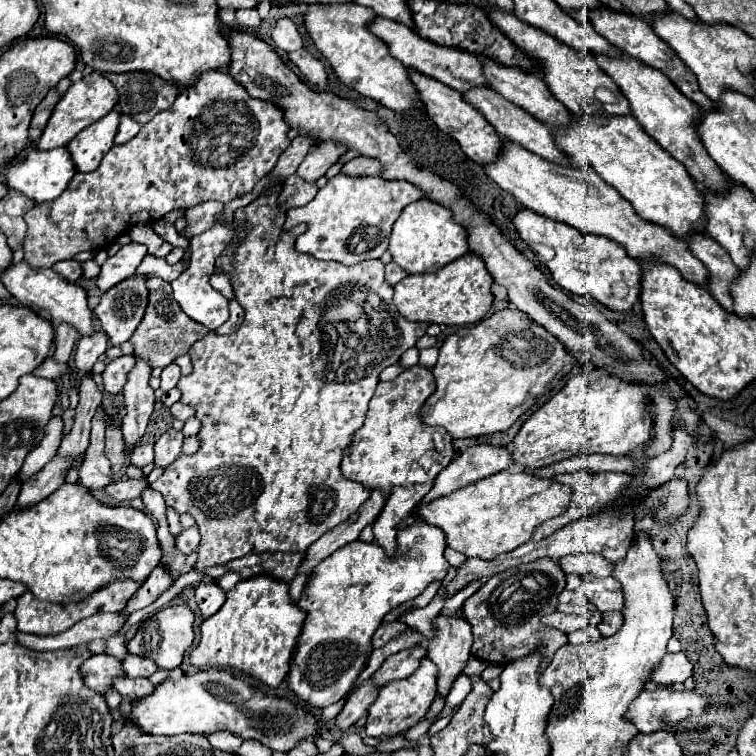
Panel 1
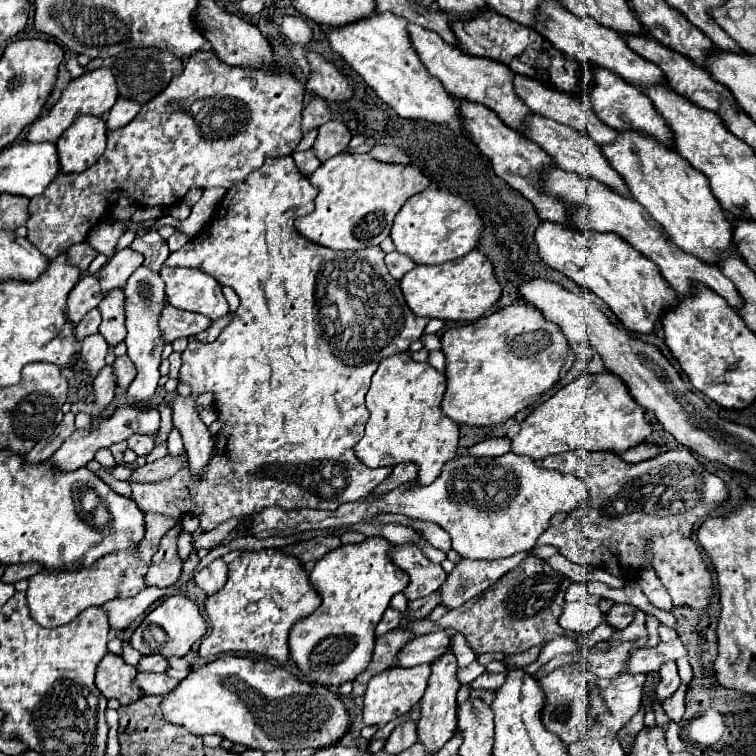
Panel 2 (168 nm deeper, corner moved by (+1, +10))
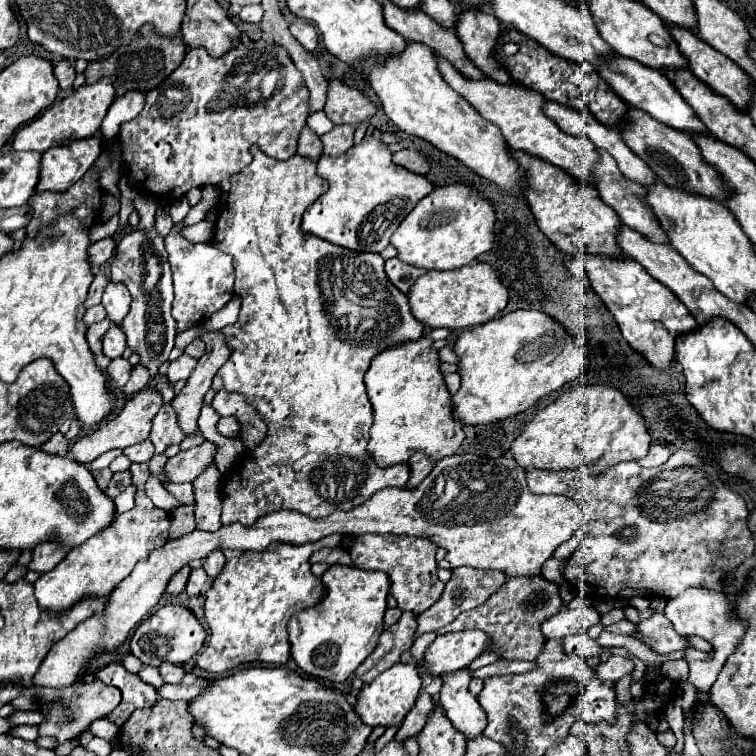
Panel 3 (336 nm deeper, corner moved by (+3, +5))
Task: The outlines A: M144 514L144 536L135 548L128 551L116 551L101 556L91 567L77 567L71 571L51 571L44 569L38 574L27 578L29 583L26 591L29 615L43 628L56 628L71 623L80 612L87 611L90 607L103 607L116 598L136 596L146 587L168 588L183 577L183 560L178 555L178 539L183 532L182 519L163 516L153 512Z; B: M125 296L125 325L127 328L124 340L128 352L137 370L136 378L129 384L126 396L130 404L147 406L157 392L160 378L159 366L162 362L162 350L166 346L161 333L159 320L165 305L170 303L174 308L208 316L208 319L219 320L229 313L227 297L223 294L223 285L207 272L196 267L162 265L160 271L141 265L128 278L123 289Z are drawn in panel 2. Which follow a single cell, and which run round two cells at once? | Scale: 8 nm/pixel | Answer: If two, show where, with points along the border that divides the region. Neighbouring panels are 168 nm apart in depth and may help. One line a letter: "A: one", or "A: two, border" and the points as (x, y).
A: two, border (176, 520), (160, 539), (159, 546), (152, 556), (144, 577), (147, 586)
B: two, border (159, 271), (164, 287), (168, 302)

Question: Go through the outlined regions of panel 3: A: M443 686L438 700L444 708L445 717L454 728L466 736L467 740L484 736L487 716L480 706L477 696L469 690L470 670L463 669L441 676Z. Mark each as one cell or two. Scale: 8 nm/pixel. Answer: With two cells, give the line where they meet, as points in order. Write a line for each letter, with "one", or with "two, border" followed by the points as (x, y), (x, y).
A: one

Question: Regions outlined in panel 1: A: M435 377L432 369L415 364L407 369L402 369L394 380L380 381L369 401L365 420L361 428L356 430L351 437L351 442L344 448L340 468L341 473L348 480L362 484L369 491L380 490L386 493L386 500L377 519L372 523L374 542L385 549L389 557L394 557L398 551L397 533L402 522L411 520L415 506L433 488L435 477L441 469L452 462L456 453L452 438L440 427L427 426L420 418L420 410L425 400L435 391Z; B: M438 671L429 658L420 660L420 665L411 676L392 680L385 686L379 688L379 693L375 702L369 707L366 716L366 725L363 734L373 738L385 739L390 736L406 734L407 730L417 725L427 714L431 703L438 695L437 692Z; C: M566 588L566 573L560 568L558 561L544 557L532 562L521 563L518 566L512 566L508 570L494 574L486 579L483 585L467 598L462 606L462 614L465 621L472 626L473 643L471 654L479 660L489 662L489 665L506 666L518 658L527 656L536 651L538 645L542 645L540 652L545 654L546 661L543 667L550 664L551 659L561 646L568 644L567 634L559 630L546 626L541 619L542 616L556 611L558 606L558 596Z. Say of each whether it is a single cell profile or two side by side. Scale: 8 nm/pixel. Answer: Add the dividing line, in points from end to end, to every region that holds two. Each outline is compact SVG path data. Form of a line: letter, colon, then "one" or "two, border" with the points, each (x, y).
A: one
B: one
C: one

